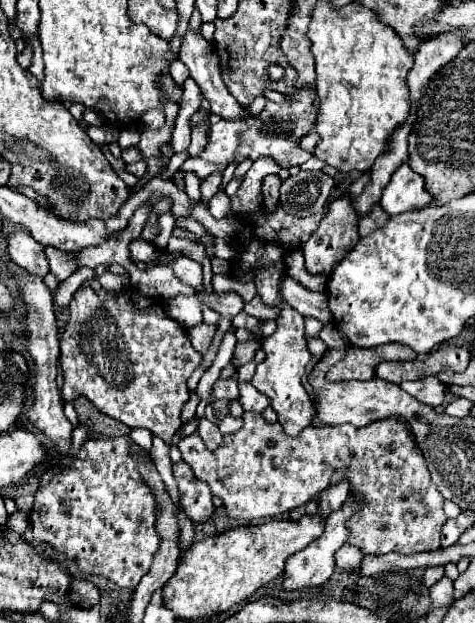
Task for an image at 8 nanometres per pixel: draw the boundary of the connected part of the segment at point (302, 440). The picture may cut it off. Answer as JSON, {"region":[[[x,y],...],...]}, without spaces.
{"region":[[[246,411],[244,413],[244,427],[236,433],[224,437],[222,445],[214,451],[206,449],[202,437],[192,433],[178,441],[178,449],[182,459],[194,469],[196,477],[210,485],[212,495],[218,495],[224,501],[226,513],[232,519],[260,519],[260,517],[274,517],[286,511],[292,511],[312,497],[318,497],[330,485],[336,485],[342,479],[350,479],[350,493],[362,497],[366,503],[360,511],[356,511],[348,519],[348,529],[352,531],[348,543],[362,549],[362,553],[384,555],[390,551],[396,553],[420,553],[420,551],[434,551],[440,549],[440,531],[446,523],[446,515],[442,509],[444,497],[438,493],[436,485],[430,479],[430,471],[422,457],[422,451],[416,447],[414,439],[408,435],[406,427],[398,419],[382,419],[374,421],[366,427],[354,425],[322,425],[322,427],[306,427],[298,437],[290,437],[284,433],[282,425],[274,423],[268,425],[260,413]]]}

